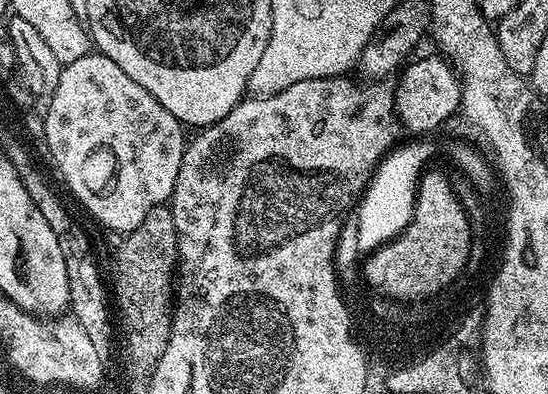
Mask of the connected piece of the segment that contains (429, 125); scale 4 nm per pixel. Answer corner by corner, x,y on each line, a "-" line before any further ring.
432,53
424,59
415,57
398,72
395,88
395,113
404,132
416,131
419,137
426,131
435,131
444,126
460,110
461,79
446,59

